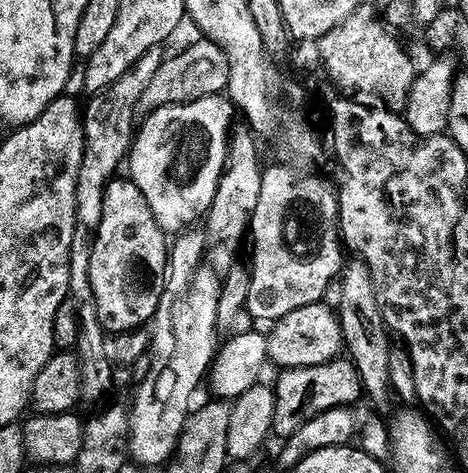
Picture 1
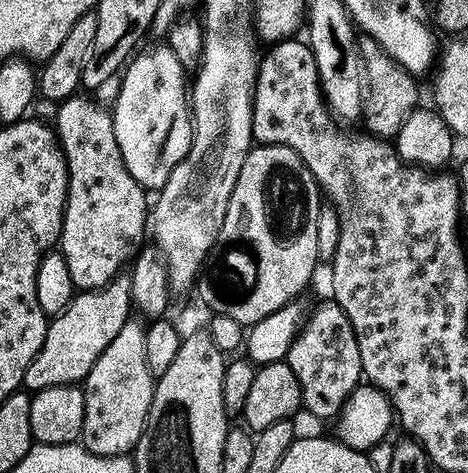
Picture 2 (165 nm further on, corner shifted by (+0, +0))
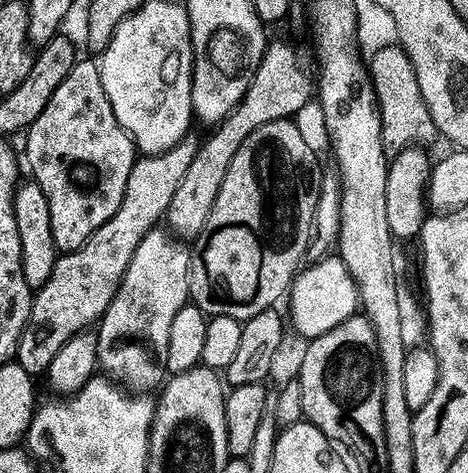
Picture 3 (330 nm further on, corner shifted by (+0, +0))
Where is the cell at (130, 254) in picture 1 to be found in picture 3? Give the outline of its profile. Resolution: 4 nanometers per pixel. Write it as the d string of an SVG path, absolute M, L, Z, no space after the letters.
M77 59L76 65L62 78L58 90L50 94L50 102L42 109L42 114L34 118L34 122L26 129L28 136L28 168L32 171L31 179L46 194L46 202L50 202L50 230L54 234L54 242L61 253L78 250L122 206L122 194L126 194L126 178L130 178L130 170L138 159L138 149L132 143L123 126L114 118L114 110L110 106L110 98L106 98L106 90L102 90L102 74L100 65L95 59Z

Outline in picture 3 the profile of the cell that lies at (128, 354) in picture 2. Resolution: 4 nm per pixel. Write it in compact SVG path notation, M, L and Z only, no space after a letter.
M163 227L149 230L142 242L138 242L138 250L134 250L134 258L130 258L130 266L126 266L110 306L98 321L96 358L99 367L125 389L156 390L165 379L161 354L167 350L174 316L190 300L188 279L192 256L190 248L188 252L184 244L187 243L183 239Z

